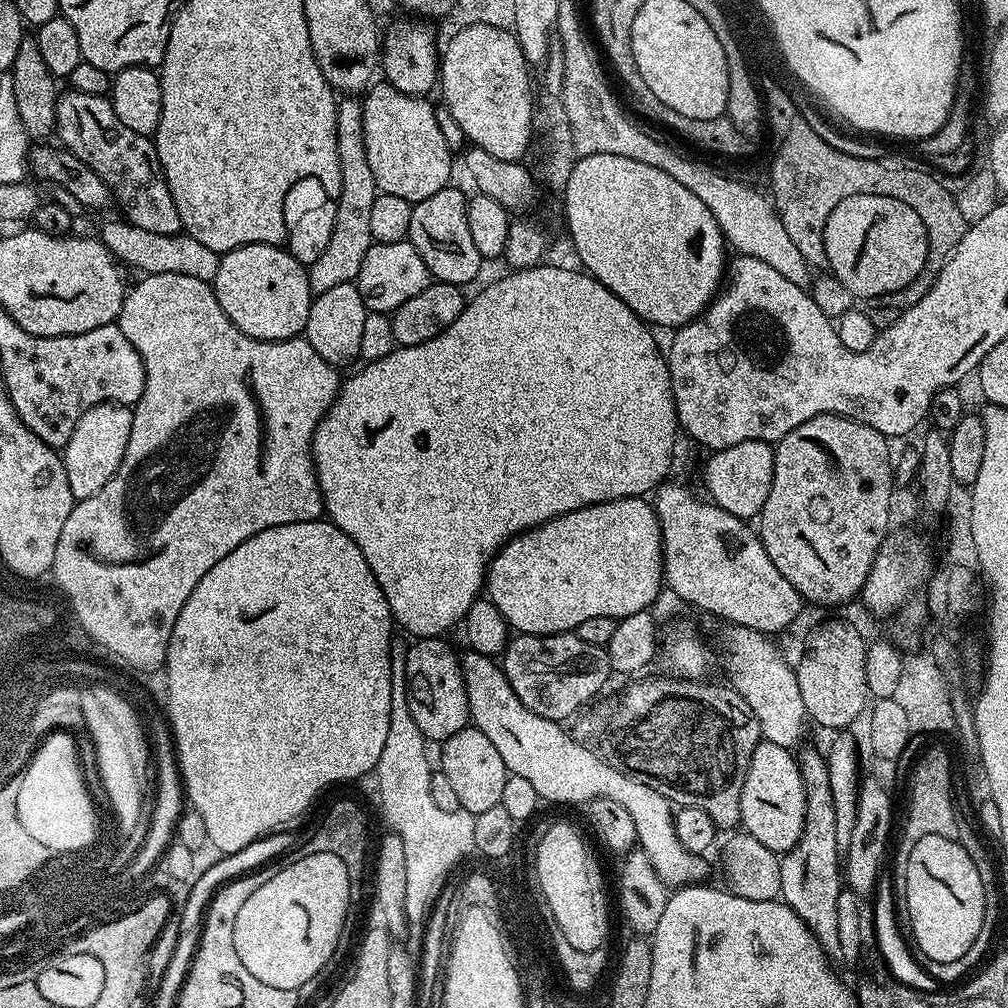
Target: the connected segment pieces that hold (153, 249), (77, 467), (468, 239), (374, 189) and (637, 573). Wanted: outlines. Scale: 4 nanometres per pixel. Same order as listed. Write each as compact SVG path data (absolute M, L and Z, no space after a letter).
M127 222L119 223L106 225L98 236L121 265L129 264L140 274L188 274L190 278L215 281L221 253L210 250L210 246L202 246L202 242L187 234L150 234L150 230L142 230Z
M99 404L79 419L62 450L64 470L75 501L92 497L117 472L129 441L132 411L127 405Z
M449 186L412 205L408 240L414 250L422 254L422 262L426 262L429 273L441 284L465 286L480 272L482 257L478 254L478 246L474 246L470 226L466 223L468 201L469 197L464 196L462 189Z
M344 96L337 101L335 118L335 136L338 146L339 168L342 176L343 188L340 191L339 198L336 201L336 212L334 222L334 233L330 236L329 245L316 262L310 264L308 269L308 284L311 287L313 295L320 295L330 290L333 286L351 283L359 275L362 266L362 259L365 257L366 250L374 242L371 231L371 207L374 204L374 198L380 191L374 182L374 174L371 173L370 162L367 161L365 144L365 124L363 103L354 96Z
M631 496L621 500L607 500L601 504L591 504L585 508L555 516L545 524L539 524L536 528L527 528L525 532L520 532L517 536L507 540L503 548L499 548L496 555L488 562L486 596L494 606L498 606L509 629L526 636L553 636L559 632L573 631L578 626L582 626L582 622L586 622L589 618L614 618L618 621L623 616L651 609L655 605L656 597L660 595L664 583L664 549L660 542L660 523L656 517L655 507L647 499Z

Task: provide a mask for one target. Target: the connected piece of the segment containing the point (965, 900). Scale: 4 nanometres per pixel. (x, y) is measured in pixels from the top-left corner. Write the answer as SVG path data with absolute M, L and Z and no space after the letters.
M930 834L917 842L907 863L906 904L912 924L910 936L916 939L924 960L932 964L954 962L974 946L982 928L984 890L978 869L959 839Z

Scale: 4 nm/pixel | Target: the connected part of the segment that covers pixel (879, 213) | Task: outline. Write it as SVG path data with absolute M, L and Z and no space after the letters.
M863 192L834 206L824 231L824 246L831 275L842 282L846 290L850 290L853 298L860 299L861 296L864 302L891 297L923 274L920 264L924 264L924 228L920 228L920 220L916 220L916 216L912 216L904 204L896 204L896 198L889 196Z

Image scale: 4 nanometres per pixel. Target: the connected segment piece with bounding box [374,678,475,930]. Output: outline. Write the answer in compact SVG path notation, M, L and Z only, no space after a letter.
M402 678L392 681L392 709L390 710L390 734L386 734L386 746L382 746L382 758L378 758L374 769L376 784L380 787L380 804L384 807L386 815L392 819L391 826L394 832L401 836L406 850L406 902L405 916L408 919L409 929L420 928L432 916L432 907L448 880L448 875L456 868L456 863L469 851L473 851L474 840L474 816L473 813L447 812L435 805L432 793L432 777L434 775L434 764L428 761L429 745L424 735L418 730L414 723L414 714L410 714L408 705L408 691L406 682Z

